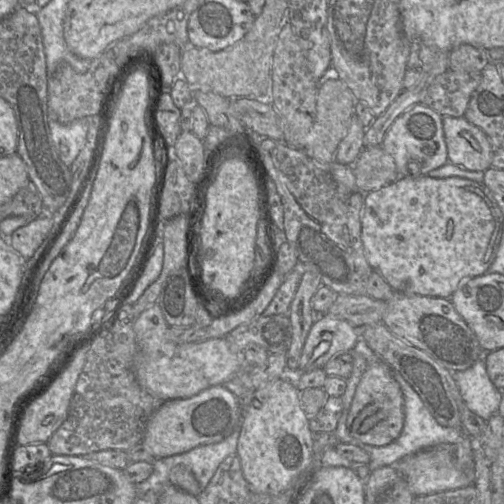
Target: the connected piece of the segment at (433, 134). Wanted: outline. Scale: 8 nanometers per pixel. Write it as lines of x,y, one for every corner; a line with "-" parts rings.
416,104
398,116
385,134
382,148
393,158
399,176
422,176
448,162
442,116

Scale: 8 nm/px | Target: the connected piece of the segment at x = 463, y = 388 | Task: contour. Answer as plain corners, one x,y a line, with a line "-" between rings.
483,358
466,370
451,373
465,405
472,412
485,421
498,413
502,391
491,382

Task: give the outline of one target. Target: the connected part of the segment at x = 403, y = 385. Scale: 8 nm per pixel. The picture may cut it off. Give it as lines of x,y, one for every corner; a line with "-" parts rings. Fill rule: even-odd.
392,371
392,375
399,383
404,399
404,425
397,439
386,446
371,446
363,443
349,433
347,429
348,413
342,413
342,419
338,422
339,426
337,426
335,430
336,437
340,442
358,446
369,454
370,461
368,465
358,465
356,469
353,470
364,483
368,479
370,471
384,466
393,466
409,455
434,447
438,444
454,444
458,442
462,434
462,430
440,425
427,409
420,396
402,375
397,371

